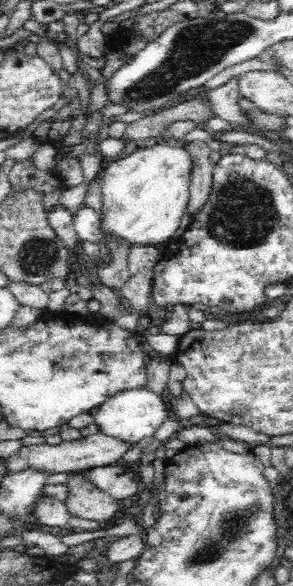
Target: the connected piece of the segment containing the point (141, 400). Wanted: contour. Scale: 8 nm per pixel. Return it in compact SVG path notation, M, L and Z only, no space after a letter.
M148 387L126 390L110 397L102 406L98 407L98 413L94 422L100 427L100 431L116 436L122 441L139 442L152 436L162 423L169 417L171 398L168 394L159 394Z

